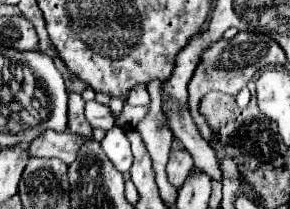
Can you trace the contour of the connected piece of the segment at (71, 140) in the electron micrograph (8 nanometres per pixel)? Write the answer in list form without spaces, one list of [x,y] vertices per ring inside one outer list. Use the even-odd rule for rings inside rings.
[[[47,130],[43,132],[39,138],[35,138],[29,146],[31,156],[39,156],[39,158],[59,158],[65,164],[71,164],[77,158],[79,148],[87,142],[87,136],[79,136],[73,132],[55,132],[55,130]]]

